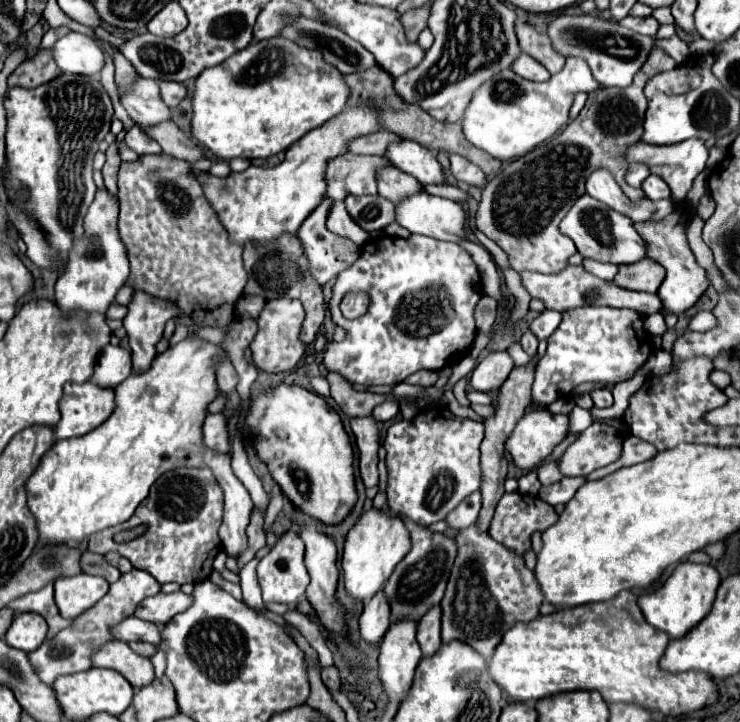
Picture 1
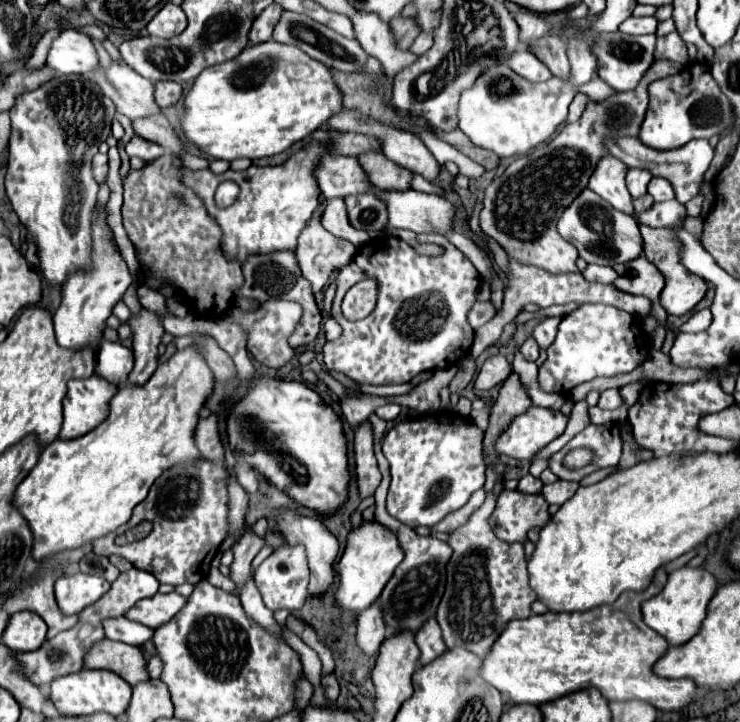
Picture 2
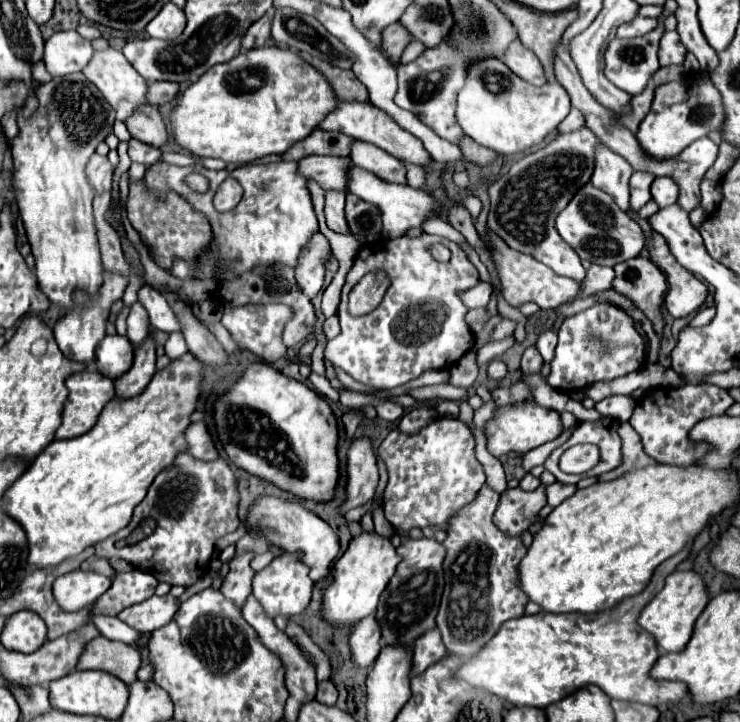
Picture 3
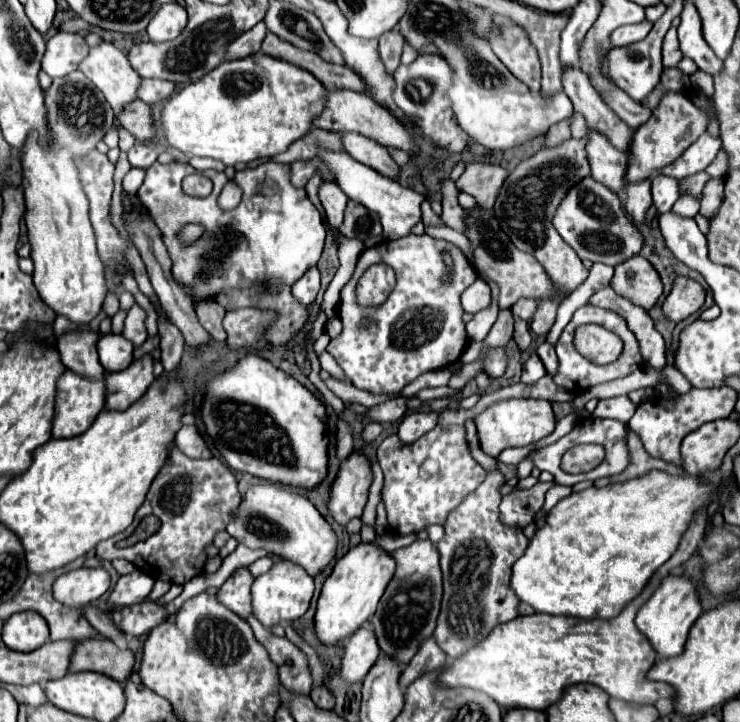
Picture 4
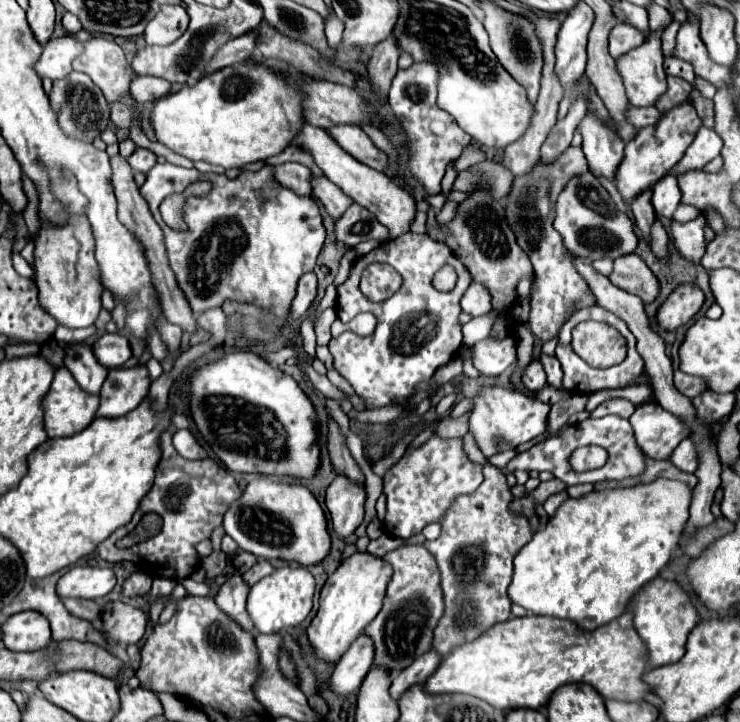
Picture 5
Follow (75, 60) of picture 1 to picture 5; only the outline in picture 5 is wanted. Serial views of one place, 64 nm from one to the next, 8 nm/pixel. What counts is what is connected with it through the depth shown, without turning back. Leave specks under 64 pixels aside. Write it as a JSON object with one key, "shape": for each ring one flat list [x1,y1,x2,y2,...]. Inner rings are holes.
{"shape":[[72,36,52,38,44,46,44,52,36,64,38,76,40,78,50,76,52,80,68,76,68,72,72,72,72,62,80,56,80,52,82,52,82,42,78,42]]}

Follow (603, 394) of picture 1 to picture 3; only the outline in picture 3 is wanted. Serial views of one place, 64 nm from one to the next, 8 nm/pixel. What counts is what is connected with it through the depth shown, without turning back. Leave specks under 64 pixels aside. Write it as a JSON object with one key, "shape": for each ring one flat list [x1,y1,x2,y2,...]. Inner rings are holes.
{"shape":[[614,394,614,396,608,396,608,398,600,400,600,402,596,404,596,410,598,410,600,414,612,416,612,418,618,420,618,422,626,422,626,420,630,420,630,416,632,416,634,400,632,400,630,396]]}

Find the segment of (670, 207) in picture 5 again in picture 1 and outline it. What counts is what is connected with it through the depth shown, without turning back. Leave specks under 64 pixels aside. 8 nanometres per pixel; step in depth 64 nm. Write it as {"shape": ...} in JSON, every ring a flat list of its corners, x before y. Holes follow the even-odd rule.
{"shape":[[650,174,650,176,644,180,642,190,644,190,644,194,646,194,650,200,670,198,670,188,668,188,668,184,666,184,662,178,654,176,654,174]]}

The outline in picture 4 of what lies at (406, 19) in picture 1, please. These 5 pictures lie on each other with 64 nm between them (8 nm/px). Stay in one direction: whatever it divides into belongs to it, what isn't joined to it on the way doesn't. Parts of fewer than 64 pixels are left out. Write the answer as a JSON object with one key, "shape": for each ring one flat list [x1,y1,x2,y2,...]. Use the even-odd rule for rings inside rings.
{"shape":[[396,28,392,32,386,32,384,36,380,36,378,50,380,50,382,62,386,64,388,74,394,74,394,70,398,68,404,44,406,44,406,40,404,40,404,36,400,36,400,32,396,32]]}

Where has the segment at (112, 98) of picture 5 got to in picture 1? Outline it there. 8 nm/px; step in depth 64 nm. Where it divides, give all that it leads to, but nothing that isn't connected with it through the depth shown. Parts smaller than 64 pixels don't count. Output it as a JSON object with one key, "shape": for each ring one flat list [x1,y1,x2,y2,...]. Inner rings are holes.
{"shape":[[140,78,126,92,120,90,120,102,140,126,156,126,170,120,170,108,160,100,160,88,154,80]]}

